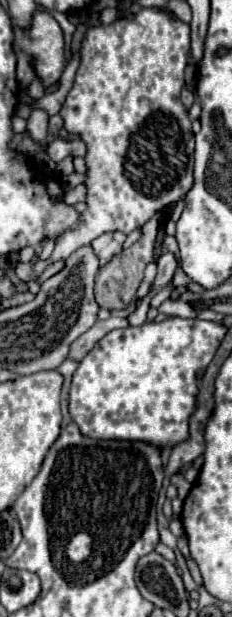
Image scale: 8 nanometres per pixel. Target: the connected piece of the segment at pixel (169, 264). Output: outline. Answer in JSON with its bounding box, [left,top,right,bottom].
[153,252,177,292]

